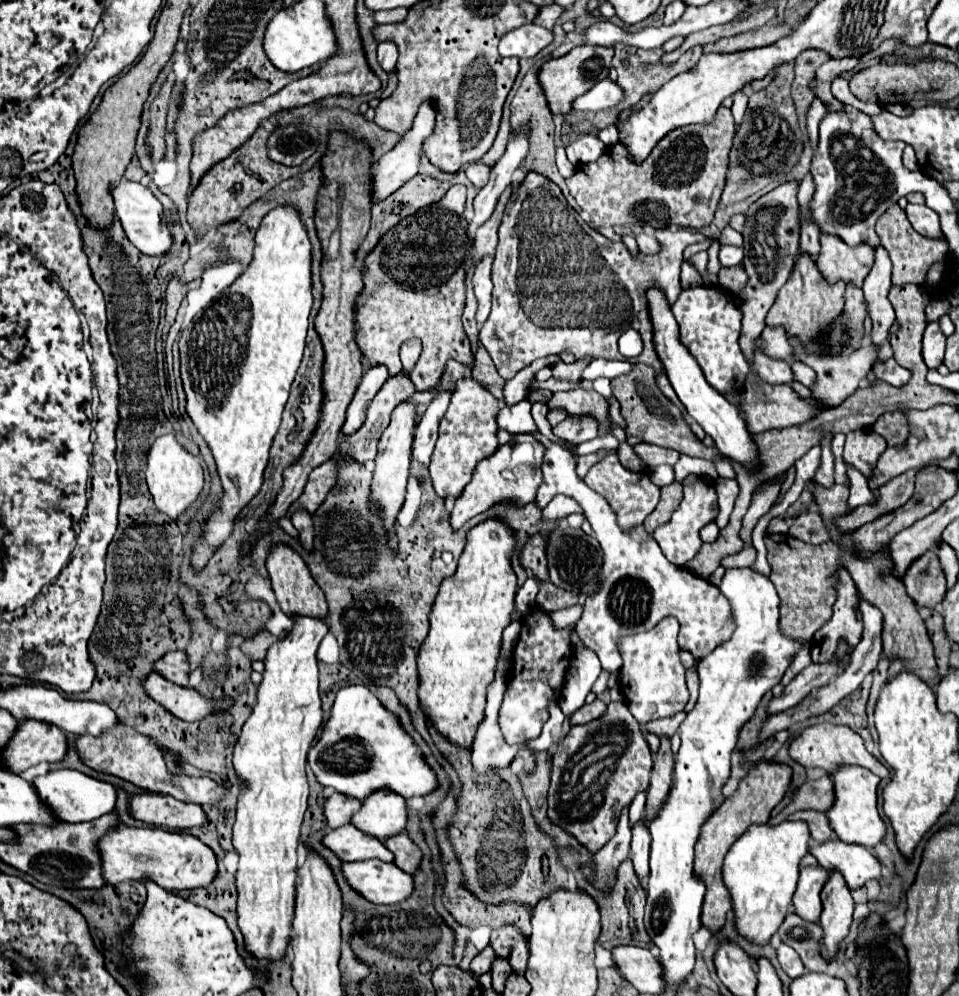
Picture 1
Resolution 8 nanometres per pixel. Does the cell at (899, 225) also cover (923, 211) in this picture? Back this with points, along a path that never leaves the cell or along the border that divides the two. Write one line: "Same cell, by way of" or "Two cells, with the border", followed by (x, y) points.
Two cells, with the border (905, 209), (907, 220), (910, 220), (911, 226), (913, 226), (913, 228), (919, 234), (921, 234), (921, 236), (930, 239), (943, 238)

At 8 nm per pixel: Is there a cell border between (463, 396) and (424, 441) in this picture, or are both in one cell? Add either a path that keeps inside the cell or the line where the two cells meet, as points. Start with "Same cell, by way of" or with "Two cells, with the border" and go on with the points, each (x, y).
Two cells, with the border (428, 468), (436, 444), (436, 437), (438, 437), (439, 422), (447, 411), (452, 394)

